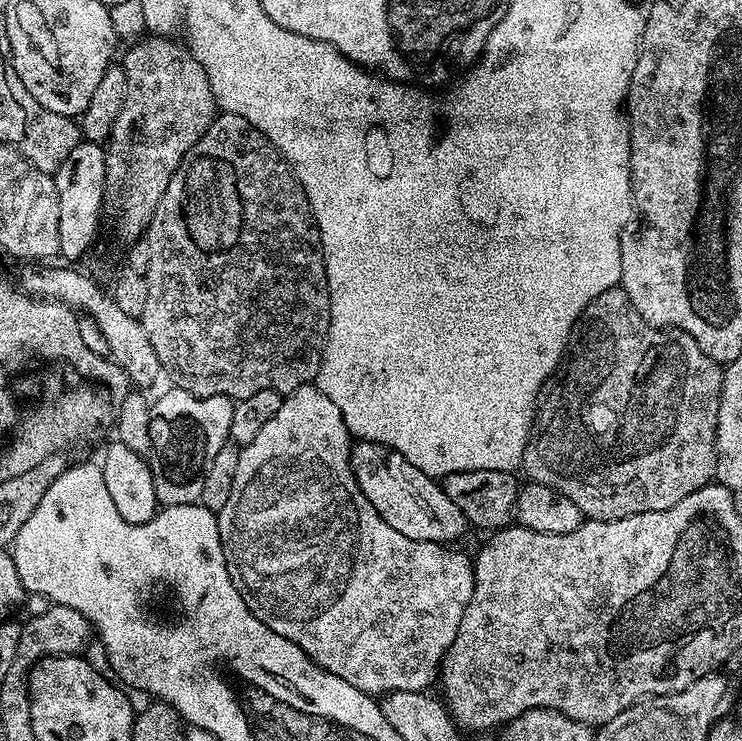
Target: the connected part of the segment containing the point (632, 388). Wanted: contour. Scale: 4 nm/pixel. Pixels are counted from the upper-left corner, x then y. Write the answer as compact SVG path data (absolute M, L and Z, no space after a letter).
M617 286L598 294L590 306L586 306L583 314L576 319L564 357L560 360L550 379L542 386L539 398L536 399L536 417L532 420L532 432L526 442L522 472L528 475L529 481L545 484L570 498L578 510L582 510L585 518L590 520L621 520L634 514L646 514L658 510L670 510L670 506L682 502L694 490L702 490L713 483L716 474L716 427L718 426L718 402L722 394L724 368L710 358L686 334L677 328L656 328L630 302L624 289Z

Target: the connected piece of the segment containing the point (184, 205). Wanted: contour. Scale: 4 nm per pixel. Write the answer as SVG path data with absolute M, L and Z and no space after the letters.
M233 112L217 115L202 134L202 138L198 138L196 145L184 155L184 161L178 166L174 178L170 178L170 186L166 186L166 194L162 194L154 210L154 218L148 224L147 240L148 268L145 267L143 273L150 291L146 298L146 307L142 309L138 319L146 330L146 335L150 337L154 354L158 354L163 375L169 376L175 387L195 396L229 396L235 402L250 398L250 394L258 394L258 390L274 390L287 394L304 384L313 383L319 377L330 326L330 294L324 251L320 245L320 231L310 202L289 170L287 162L253 124L246 122L246 118Z

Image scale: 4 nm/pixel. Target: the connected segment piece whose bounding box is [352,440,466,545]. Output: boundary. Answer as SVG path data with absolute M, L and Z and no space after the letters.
M369 440L353 443L352 472L370 506L374 506L394 530L406 534L406 538L447 545L456 542L452 540L458 539L466 529L462 510L450 502L443 487L433 477L418 470L418 466L406 462L406 458L394 449Z

